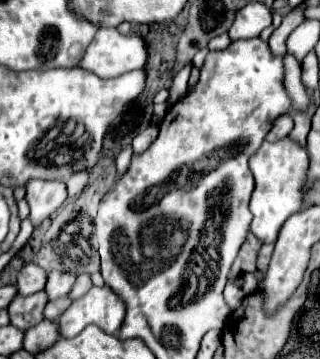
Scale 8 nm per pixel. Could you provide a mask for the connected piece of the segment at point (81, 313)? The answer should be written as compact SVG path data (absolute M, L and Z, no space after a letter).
M92 287L62 313L58 319L58 333L60 337L74 337L86 325L98 325L104 333L116 335L124 321L124 313L126 307L110 287Z

